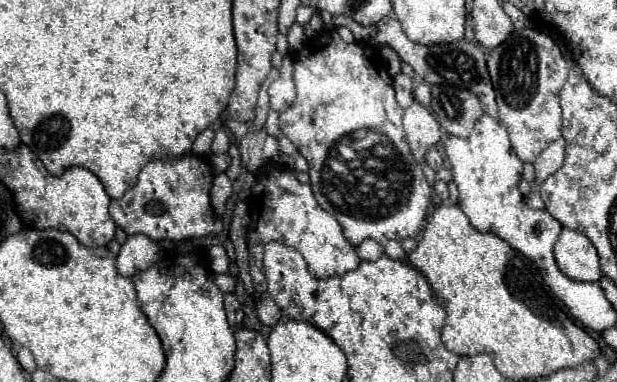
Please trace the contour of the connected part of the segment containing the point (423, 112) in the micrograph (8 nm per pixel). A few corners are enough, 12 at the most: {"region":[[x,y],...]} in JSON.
{"region":[[416,99],[404,109],[414,155],[440,141],[434,113]]}

